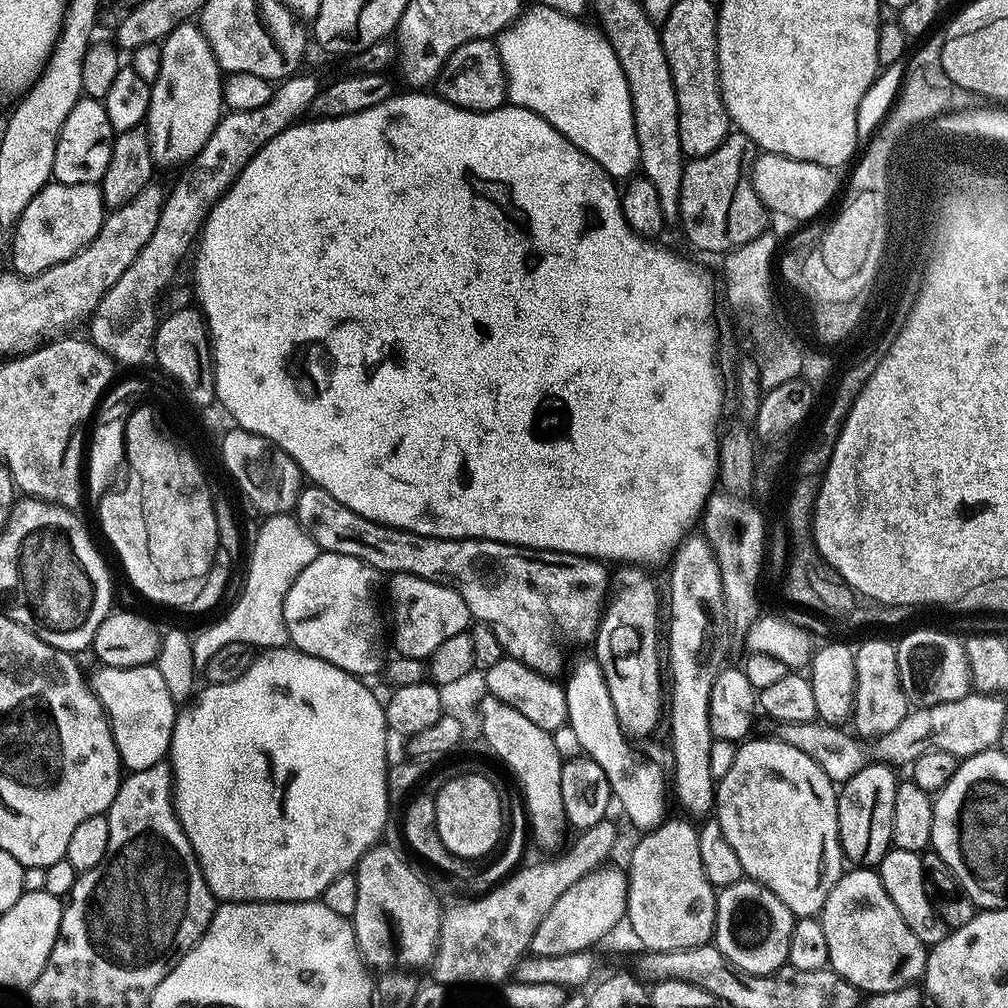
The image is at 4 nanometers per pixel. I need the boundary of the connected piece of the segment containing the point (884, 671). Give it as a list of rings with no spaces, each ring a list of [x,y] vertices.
[[[864,640],[854,648],[856,654],[856,697],[852,702],[850,724],[856,727],[855,735],[860,738],[875,738],[894,730],[902,718],[910,711],[906,694],[898,678],[898,662],[896,661],[896,644],[888,640]]]

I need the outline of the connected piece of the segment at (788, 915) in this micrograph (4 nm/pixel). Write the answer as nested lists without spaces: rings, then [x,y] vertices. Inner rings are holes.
[[[743,879],[736,884],[736,896],[744,896],[750,898],[754,902],[754,906],[758,906],[758,914],[750,914],[754,916],[754,920],[762,920],[762,926],[766,922],[766,928],[762,928],[762,932],[758,932],[758,940],[754,942],[754,946],[748,948],[746,958],[752,958],[754,962],[746,962],[740,958],[740,950],[736,946],[732,946],[732,930],[728,932],[728,924],[732,924],[732,884],[716,892],[716,925],[714,933],[714,943],[718,950],[722,950],[722,954],[730,963],[742,969],[744,972],[755,972],[758,976],[766,976],[770,972],[776,972],[778,969],[785,967],[788,958],[788,947],[790,946],[790,934],[792,933],[792,925],[794,917],[786,905],[770,891],[769,888],[763,888],[757,880]]]

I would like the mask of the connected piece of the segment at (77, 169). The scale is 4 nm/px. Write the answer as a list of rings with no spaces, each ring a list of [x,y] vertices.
[[[81,98],[70,110],[62,130],[58,134],[58,146],[54,150],[52,180],[57,184],[99,185],[112,161],[114,133],[110,118],[104,114],[104,105],[99,99]]]

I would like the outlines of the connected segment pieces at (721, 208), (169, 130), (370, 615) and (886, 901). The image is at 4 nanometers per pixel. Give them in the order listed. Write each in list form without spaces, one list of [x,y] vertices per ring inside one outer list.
[[[739,130],[729,131],[727,138],[710,154],[689,159],[684,165],[680,191],[680,223],[684,236],[700,252],[722,254],[727,243],[724,216],[732,187],[740,180],[739,167],[758,154],[756,143]]]
[[[199,23],[177,24],[162,41],[162,70],[152,85],[146,135],[157,165],[195,159],[214,134],[224,108],[222,69]]]
[[[320,552],[319,556],[314,558],[312,562],[296,578],[290,586],[289,592],[286,594],[284,602],[284,614],[286,630],[289,631],[289,641],[291,647],[295,648],[298,652],[305,652],[314,658],[322,658],[326,662],[330,662],[334,666],[338,666],[342,670],[346,670],[352,676],[359,676],[361,678],[369,678],[376,671],[378,673],[385,667],[386,657],[384,658],[384,648],[380,645],[380,631],[385,631],[386,624],[380,621],[380,604],[376,601],[376,587],[379,586],[382,576],[376,569],[372,568],[366,562],[362,562],[358,558],[350,558],[350,554],[334,554],[333,552]]]
[[[852,866],[845,870],[834,882],[830,894],[826,894],[818,919],[826,933],[832,971],[861,993],[897,992],[923,977],[928,948],[902,922],[902,914],[890,902],[890,894],[886,894],[886,886],[882,886],[875,867]]]

